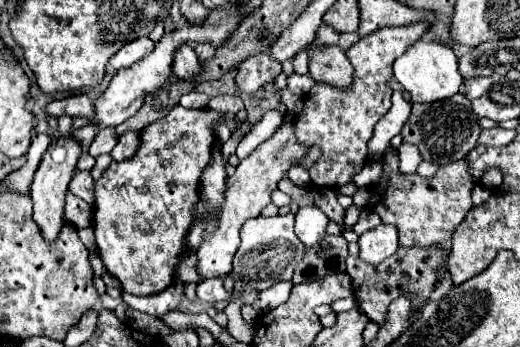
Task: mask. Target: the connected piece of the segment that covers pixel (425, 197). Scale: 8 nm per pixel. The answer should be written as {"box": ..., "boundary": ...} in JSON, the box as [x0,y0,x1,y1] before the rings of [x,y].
{"box":[369,150,473,248],"boundary":[[[387,150],[381,158],[383,164],[383,176],[379,180],[379,184],[369,186],[369,204],[371,210],[377,212],[381,216],[383,222],[393,224],[399,230],[399,246],[419,246],[419,248],[429,248],[431,244],[451,244],[451,236],[455,232],[455,228],[465,220],[465,214],[471,210],[473,202],[471,202],[471,188],[473,182],[469,180],[469,160],[455,160],[449,162],[445,166],[439,168],[439,172],[433,178],[421,178],[417,174],[401,174],[399,172],[399,164],[395,162],[397,154]]]}

